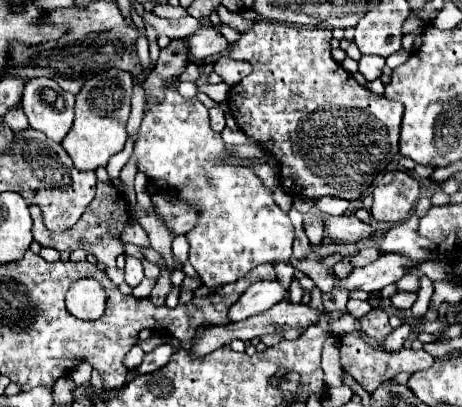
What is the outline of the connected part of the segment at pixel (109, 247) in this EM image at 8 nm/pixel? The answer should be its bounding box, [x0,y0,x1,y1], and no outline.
[29,182,129,266]

